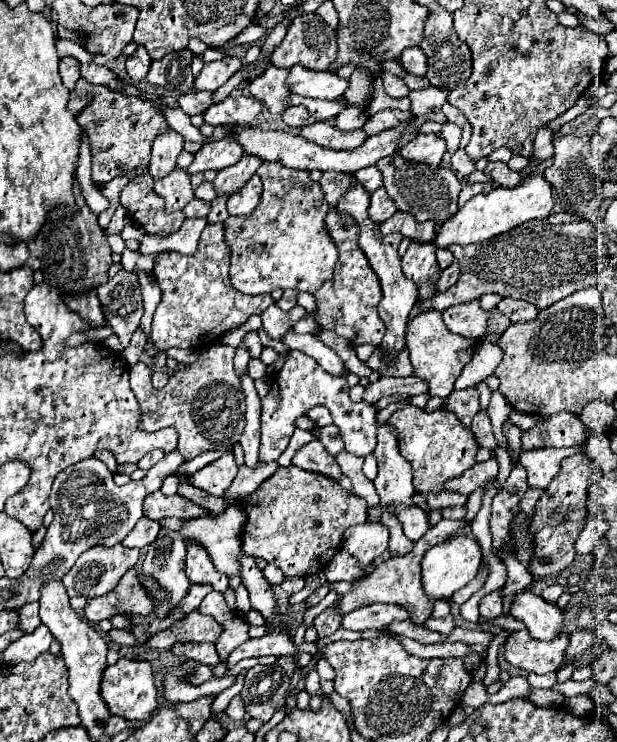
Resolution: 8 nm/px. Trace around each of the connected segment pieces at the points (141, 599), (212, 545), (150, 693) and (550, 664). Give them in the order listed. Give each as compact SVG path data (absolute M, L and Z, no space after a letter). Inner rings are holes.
M129 568L119 584L105 596L89 598L85 606L85 616L91 622L109 620L117 614L123 616L149 616L157 608L157 602L147 594L147 590L139 584L137 570Z
M231 504L219 520L185 520L185 526L179 534L185 536L185 540L199 540L207 552L213 558L213 564L219 572L231 576L239 576L239 562L235 556L239 556L239 536L243 534L247 522L247 514L237 504Z
M121 658L117 664L107 666L101 678L101 698L107 704L109 712L121 716L125 720L139 720L147 722L153 710L159 708L159 692L153 682L153 670L149 662L137 662L129 658Z
M527 630L511 632L505 640L505 660L525 672L547 674L555 672L563 660L569 636L559 636L559 640L541 642L529 636Z

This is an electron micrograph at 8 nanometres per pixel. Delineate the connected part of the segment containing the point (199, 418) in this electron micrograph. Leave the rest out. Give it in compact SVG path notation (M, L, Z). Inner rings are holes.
M215 342L199 352L197 362L173 372L167 386L161 390L151 386L149 368L143 362L131 366L131 388L141 410L139 428L145 432L155 432L165 426L177 428L177 450L185 460L191 460L201 452L229 448L239 442L239 436L245 428L245 394L233 368L233 356L235 348Z

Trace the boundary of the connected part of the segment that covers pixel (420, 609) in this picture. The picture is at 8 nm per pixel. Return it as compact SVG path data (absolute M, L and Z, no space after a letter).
M441 520L439 524L435 524L433 528L427 530L427 534L423 538L419 538L413 546L413 550L405 556L395 556L383 564L379 564L371 574L367 574L363 580L357 580L353 582L353 590L345 596L339 596L337 604L339 604L339 610L343 614L355 610L355 608L361 608L361 606L367 606L367 604L397 604L397 606L403 606L407 612L409 612L409 620L415 624L415 626L425 626L425 622L431 618L431 612L433 612L433 602L435 598L427 596L425 590L423 590L423 584L421 583L421 560L423 560L423 554L435 546L437 542L443 542L447 540L449 536L457 534L459 528L463 528L467 522L455 522L455 520Z

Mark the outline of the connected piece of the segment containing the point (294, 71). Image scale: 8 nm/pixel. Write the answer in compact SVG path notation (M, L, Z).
M291 68L289 80L293 94L323 100L337 100L349 88L349 80L339 78L335 72L307 72L305 68Z

